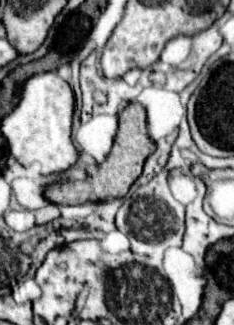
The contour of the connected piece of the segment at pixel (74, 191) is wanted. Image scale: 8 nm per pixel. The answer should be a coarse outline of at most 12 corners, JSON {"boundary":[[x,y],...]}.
{"boundary":[[128,104],[96,176],[46,188],[54,204],[122,198],[154,152],[146,110]]}

